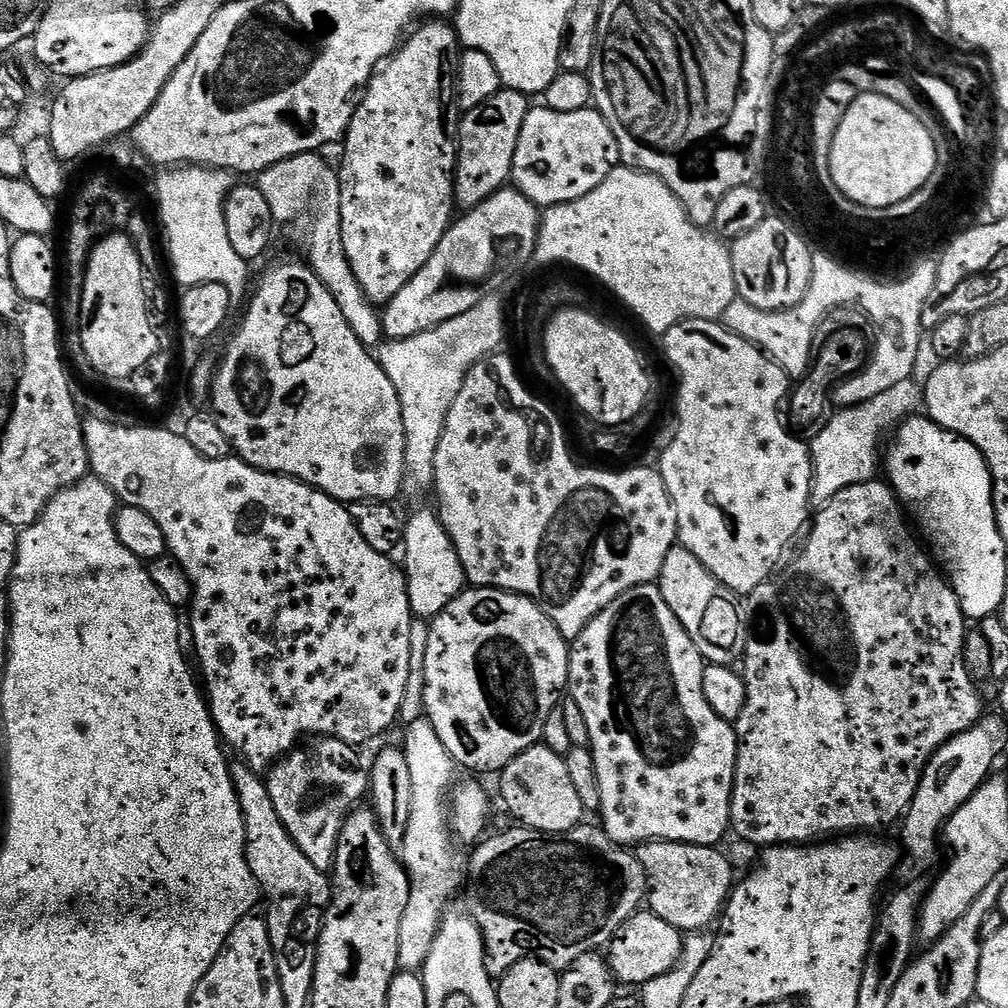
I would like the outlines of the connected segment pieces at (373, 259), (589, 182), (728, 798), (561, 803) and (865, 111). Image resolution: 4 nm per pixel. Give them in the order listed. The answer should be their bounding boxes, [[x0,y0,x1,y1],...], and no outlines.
[[338,18,461,306],[511,106,621,209],[567,583,738,846],[498,746,586,832],[828,92,938,210]]

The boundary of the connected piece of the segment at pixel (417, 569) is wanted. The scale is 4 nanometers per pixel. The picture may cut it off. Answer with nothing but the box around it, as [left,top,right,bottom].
[402,508,466,618]

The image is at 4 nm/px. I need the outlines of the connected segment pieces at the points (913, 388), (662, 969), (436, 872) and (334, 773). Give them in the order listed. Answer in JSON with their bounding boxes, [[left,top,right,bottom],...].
[[810,379,924,505],[606,910,685,986],[398,718,462,972],[266,736,370,873]]

